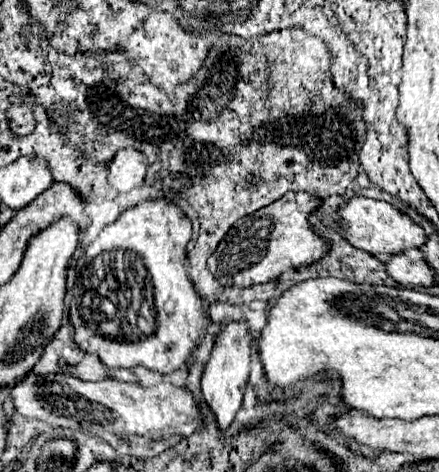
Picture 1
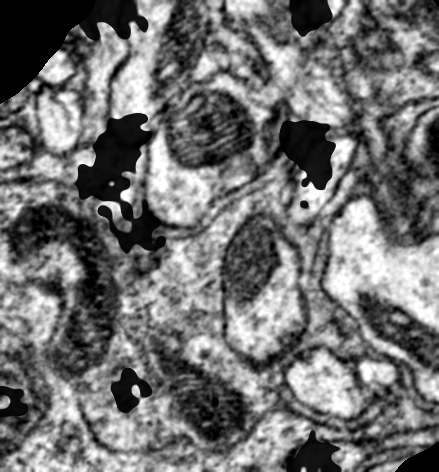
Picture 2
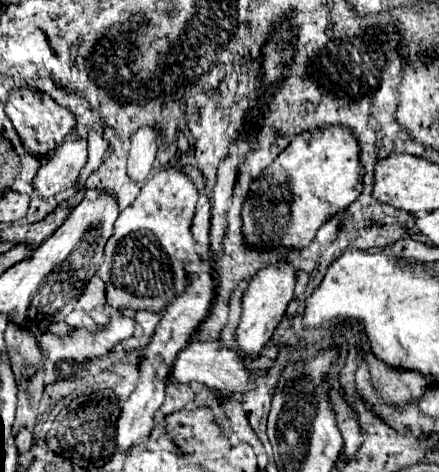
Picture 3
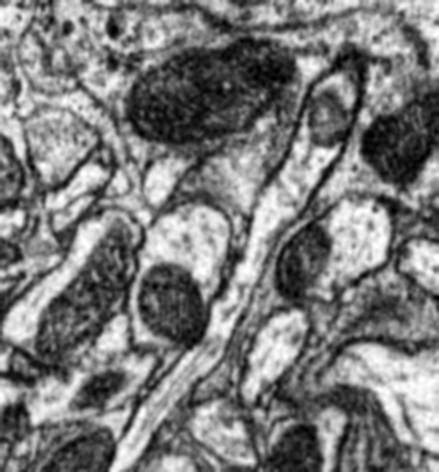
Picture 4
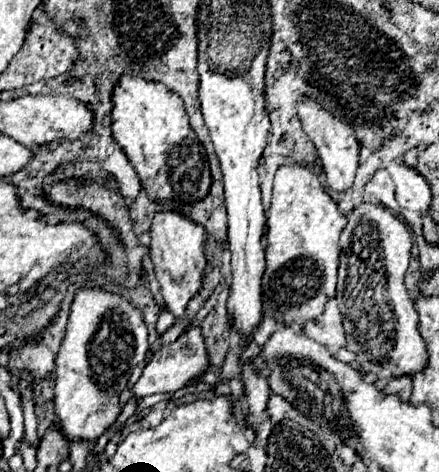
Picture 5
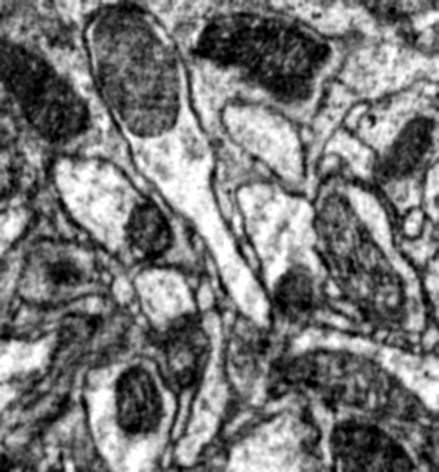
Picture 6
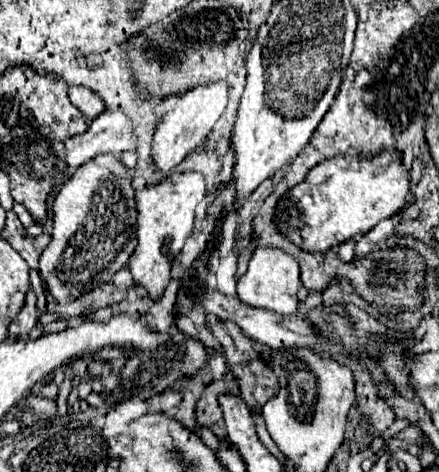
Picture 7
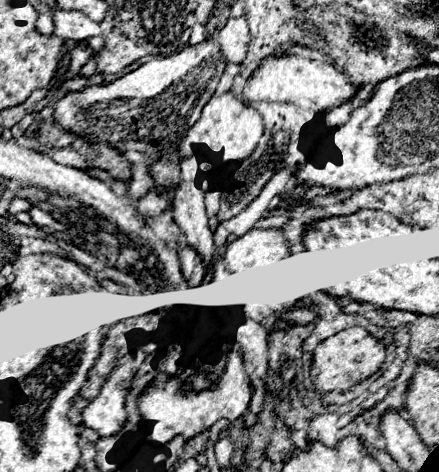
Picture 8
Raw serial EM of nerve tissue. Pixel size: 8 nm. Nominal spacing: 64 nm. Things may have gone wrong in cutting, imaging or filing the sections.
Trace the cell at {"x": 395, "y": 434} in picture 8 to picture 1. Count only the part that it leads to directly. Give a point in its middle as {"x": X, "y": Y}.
{"x": 411, "y": 269}

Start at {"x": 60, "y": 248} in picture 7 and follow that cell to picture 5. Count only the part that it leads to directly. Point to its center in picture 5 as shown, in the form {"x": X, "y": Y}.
{"x": 381, "y": 322}

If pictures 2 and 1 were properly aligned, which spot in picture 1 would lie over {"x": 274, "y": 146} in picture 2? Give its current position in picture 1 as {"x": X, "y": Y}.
{"x": 180, "y": 341}

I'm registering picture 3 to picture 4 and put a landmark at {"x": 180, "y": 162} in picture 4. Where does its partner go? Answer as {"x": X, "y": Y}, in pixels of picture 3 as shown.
{"x": 164, "y": 117}

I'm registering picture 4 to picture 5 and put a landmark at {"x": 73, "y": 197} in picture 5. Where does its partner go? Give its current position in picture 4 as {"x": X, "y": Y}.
{"x": 399, "y": 330}

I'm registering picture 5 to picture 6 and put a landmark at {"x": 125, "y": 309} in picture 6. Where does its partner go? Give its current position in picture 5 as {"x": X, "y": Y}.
{"x": 131, "y": 234}

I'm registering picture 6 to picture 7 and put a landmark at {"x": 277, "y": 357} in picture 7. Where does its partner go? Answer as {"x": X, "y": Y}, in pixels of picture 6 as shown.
{"x": 157, "y": 359}

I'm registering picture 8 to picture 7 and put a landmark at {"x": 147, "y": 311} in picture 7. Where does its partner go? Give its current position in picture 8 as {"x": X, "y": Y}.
{"x": 133, "y": 203}

